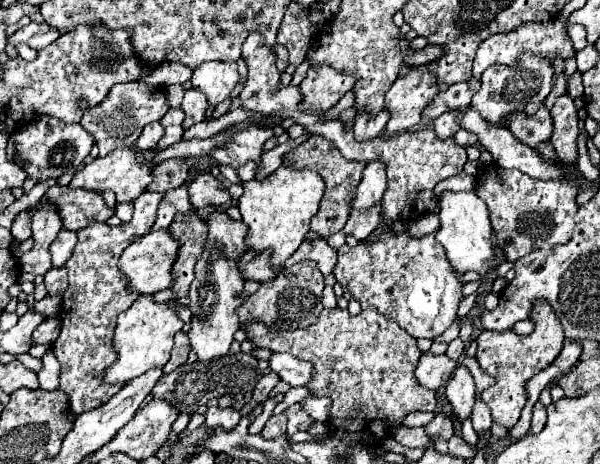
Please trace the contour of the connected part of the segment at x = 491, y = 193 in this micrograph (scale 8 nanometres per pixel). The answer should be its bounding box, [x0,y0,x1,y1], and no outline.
[476,164,578,260]

